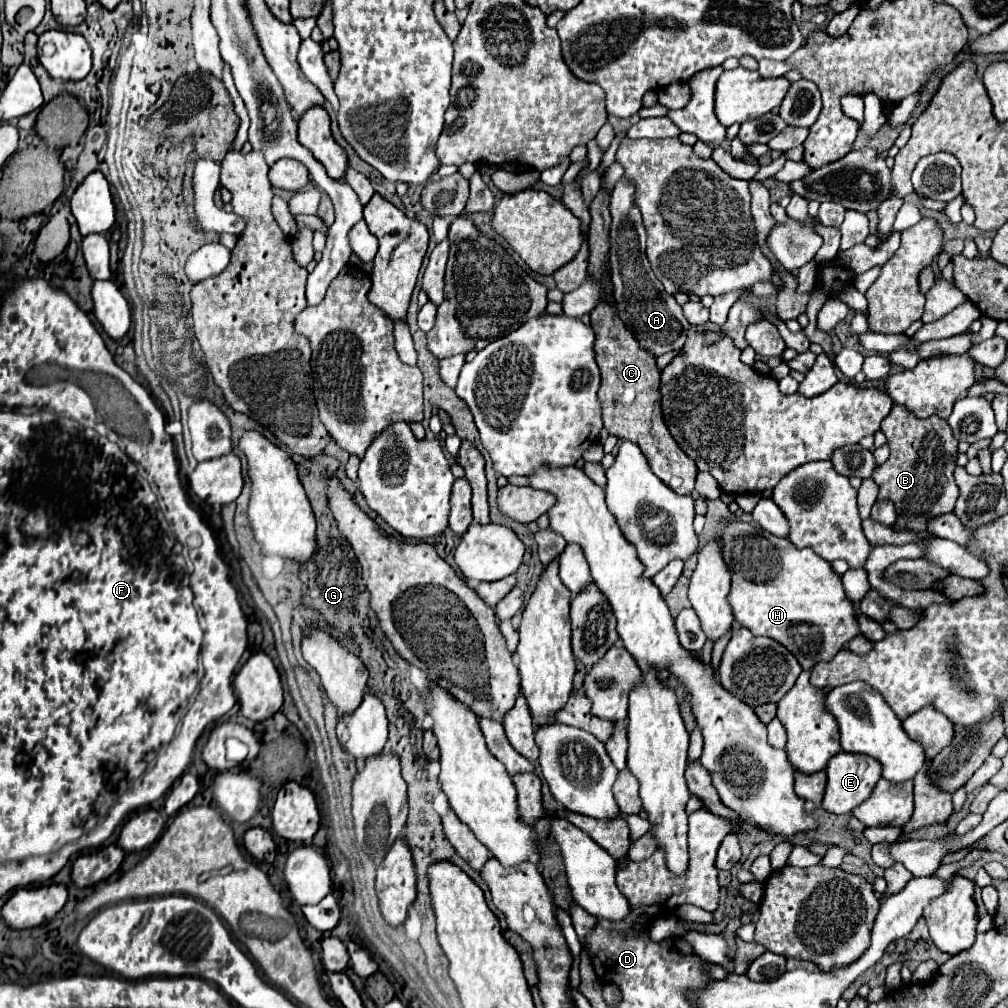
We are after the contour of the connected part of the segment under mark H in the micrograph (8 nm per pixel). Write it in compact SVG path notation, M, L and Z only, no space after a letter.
M720 520L718 530L722 558L732 574L728 604L734 610L734 618L754 636L766 636L780 642L798 658L800 666L808 670L818 660L830 660L844 644L860 634L854 604L846 598L840 576L832 570L830 562L814 554L812 548L798 550L790 540L778 540L770 532L740 520Z

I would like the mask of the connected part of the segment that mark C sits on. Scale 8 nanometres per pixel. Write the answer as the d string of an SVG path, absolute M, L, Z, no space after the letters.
M600 300L600 304L592 310L592 330L596 334L596 362L602 374L602 386L598 390L598 400L602 406L602 420L604 428L614 434L616 438L624 438L630 442L636 442L644 456L648 458L648 464L652 472L668 484L676 494L690 494L694 490L694 480L698 474L698 468L694 460L690 460L674 442L670 436L660 410L660 370L656 368L656 362L648 352L642 352L638 348L638 342L630 332L626 332L622 320L616 314L616 304L606 304Z

